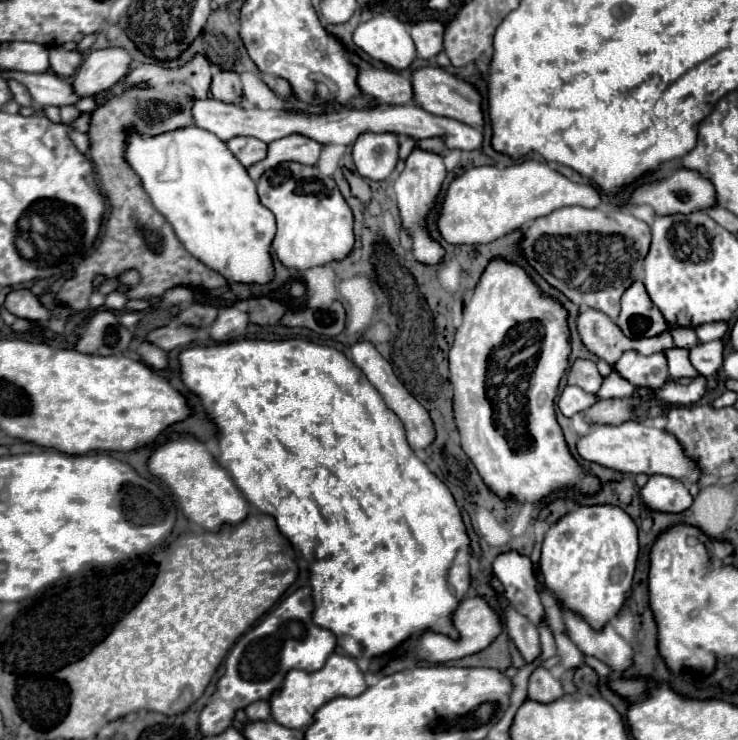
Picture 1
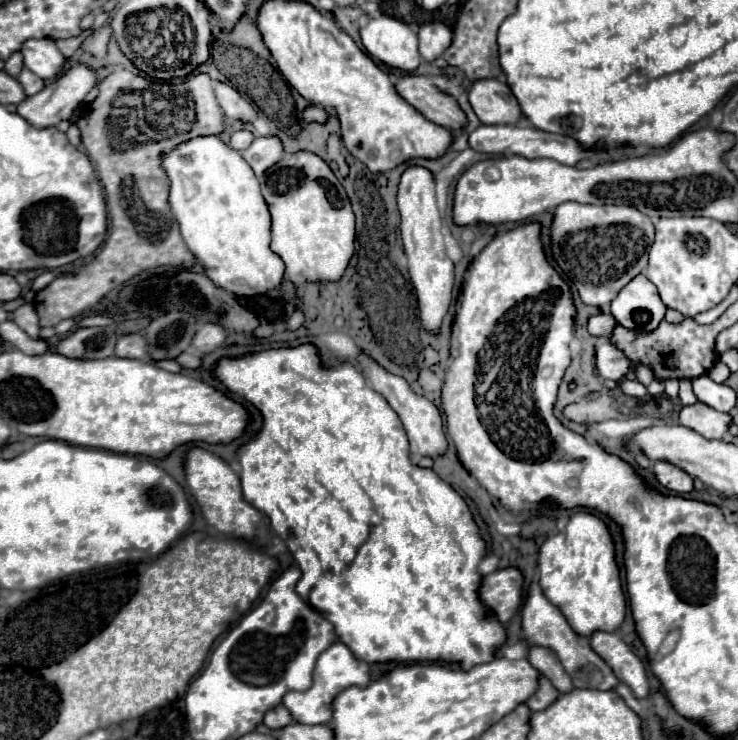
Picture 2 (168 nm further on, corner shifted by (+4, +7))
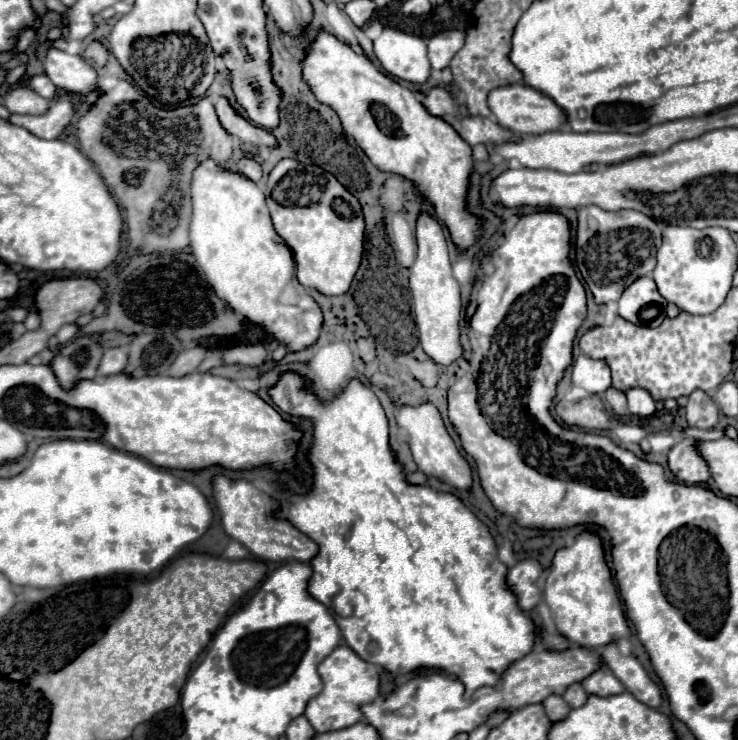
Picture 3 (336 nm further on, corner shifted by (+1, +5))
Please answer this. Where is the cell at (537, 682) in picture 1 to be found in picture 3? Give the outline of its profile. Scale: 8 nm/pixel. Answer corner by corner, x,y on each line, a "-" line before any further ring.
556,694
548,696
542,704
544,704
544,710
546,710
546,714
548,714
548,718
552,722
564,720
568,716
568,712
570,712
570,706
564,702
564,698
562,696
556,696

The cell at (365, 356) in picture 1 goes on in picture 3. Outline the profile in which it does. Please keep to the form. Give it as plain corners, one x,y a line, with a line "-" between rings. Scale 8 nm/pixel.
422,404
418,408
402,406
396,414
396,424
406,428
410,434
410,450
414,456
414,462
426,476
436,476
438,480
450,484
452,488
460,492
470,492
472,488
472,470
468,460
462,458
458,446
450,438
450,434
444,428
444,422
440,418
440,412
432,404

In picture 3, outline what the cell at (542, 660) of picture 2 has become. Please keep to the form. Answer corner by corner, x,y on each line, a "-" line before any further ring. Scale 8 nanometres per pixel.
572,684
572,686
562,694
562,698
570,704
570,708
580,708
580,706
584,706
586,700
588,700
582,684

